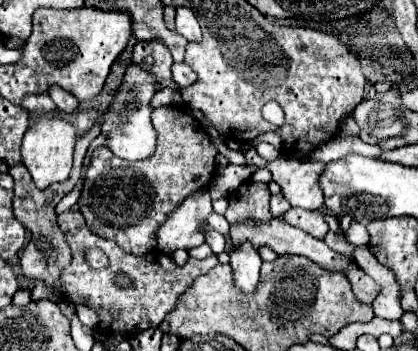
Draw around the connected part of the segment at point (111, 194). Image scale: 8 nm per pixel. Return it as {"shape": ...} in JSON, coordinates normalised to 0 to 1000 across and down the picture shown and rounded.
{"shape":[[[378,305],[364,316],[364,356],[378,396],[373,430],[354,453],[301,459],[249,413],[220,430],[220,464],[187,567],[215,658],[273,681],[306,721],[368,715],[378,647],[445,561],[478,538],[502,538],[517,487],[522,430],[450,305]]]}

